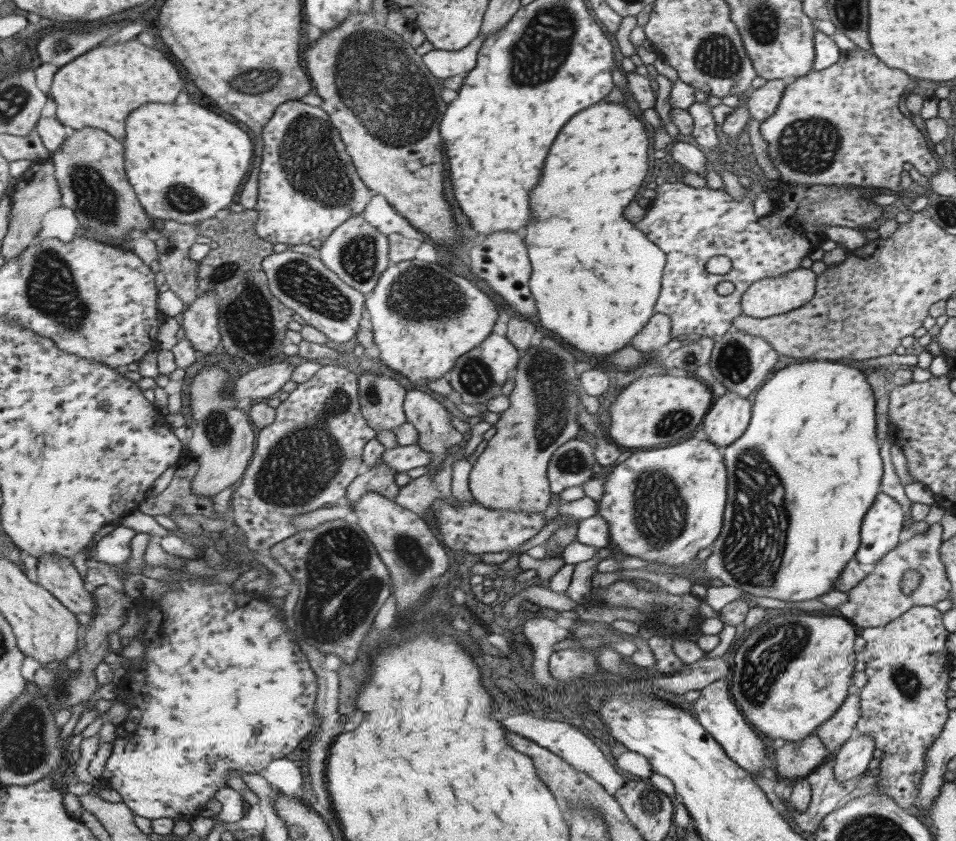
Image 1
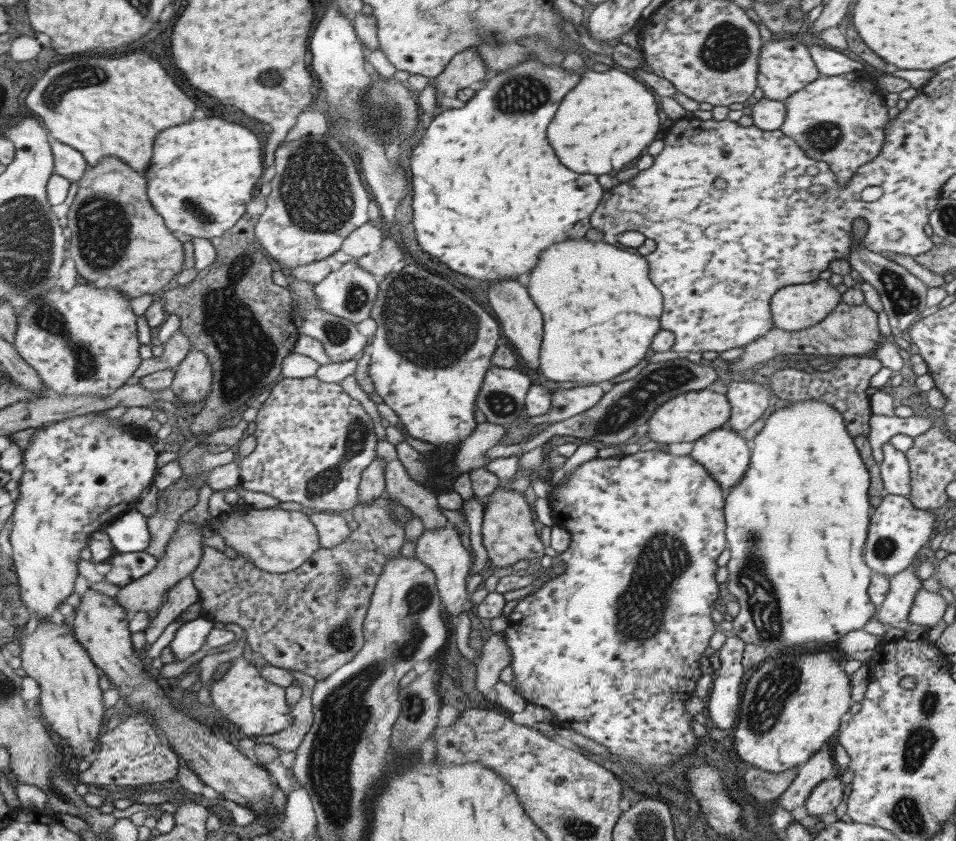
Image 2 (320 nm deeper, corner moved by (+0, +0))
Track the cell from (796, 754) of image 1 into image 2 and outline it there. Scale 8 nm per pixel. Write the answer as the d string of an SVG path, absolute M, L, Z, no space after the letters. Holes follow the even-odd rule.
M749 767L743 774L743 788L757 802L776 799L789 786L797 769L798 767L793 767L772 773Z

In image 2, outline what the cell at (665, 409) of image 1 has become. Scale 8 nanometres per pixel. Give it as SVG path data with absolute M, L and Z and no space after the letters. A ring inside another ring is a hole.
M708 389L682 392L662 402L661 406L647 421L647 437L661 444L677 444L677 442L693 442L708 432L721 428L730 415L730 404L724 394L711 392Z

